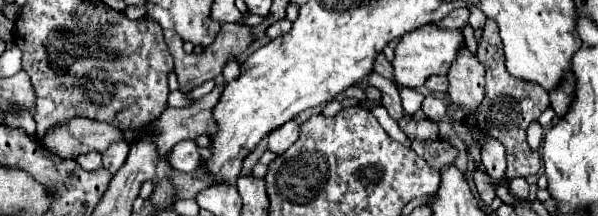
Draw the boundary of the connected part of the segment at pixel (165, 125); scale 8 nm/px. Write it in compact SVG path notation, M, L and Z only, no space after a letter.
M230 60L230 62L224 66L224 70L222 70L224 82L222 82L222 84L216 84L210 94L206 94L204 98L200 98L196 104L192 104L192 106L188 106L188 108L170 108L170 106L168 106L168 108L162 112L162 116L152 122L154 142L158 142L158 152L160 152L160 156L164 156L164 154L166 154L174 144L178 144L180 140L186 140L186 138L196 140L196 138L202 136L202 134L204 134L204 136L210 136L210 134L214 134L214 130L218 130L218 124L214 124L214 120L212 120L214 106L218 104L218 98L220 98L224 86L226 86L228 82L232 82L234 78L238 78L238 74L240 74L238 62L236 62L236 60Z

